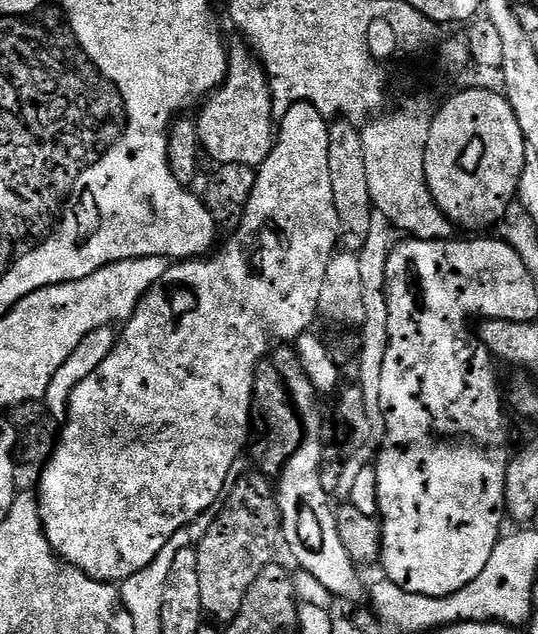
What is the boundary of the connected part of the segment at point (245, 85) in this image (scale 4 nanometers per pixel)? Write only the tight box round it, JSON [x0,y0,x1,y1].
[196,45,276,167]

